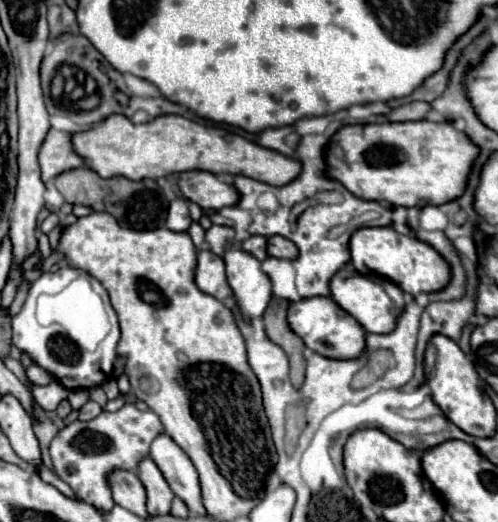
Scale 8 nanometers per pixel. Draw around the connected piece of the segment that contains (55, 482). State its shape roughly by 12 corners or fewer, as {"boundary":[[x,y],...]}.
{"boundary":[[44,464],[38,466],[38,474],[44,482],[56,486],[66,496],[74,498],[74,492]]}

